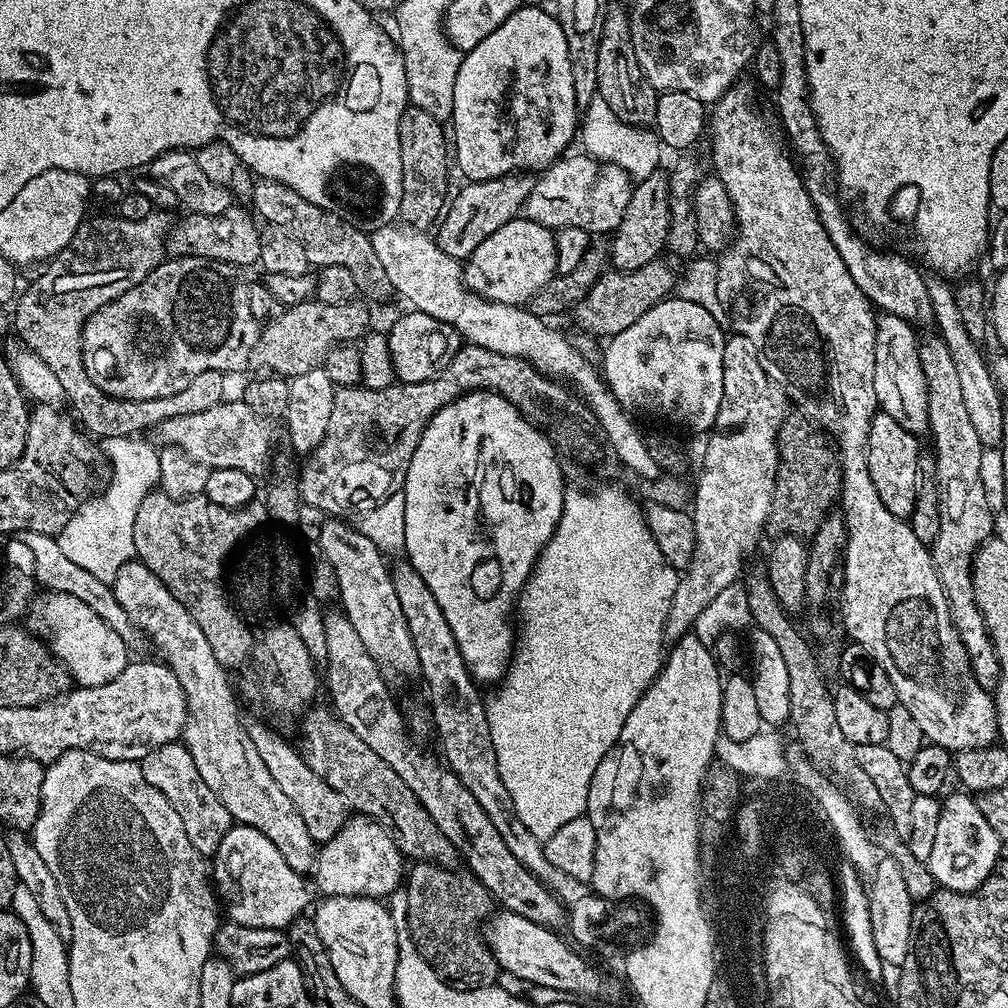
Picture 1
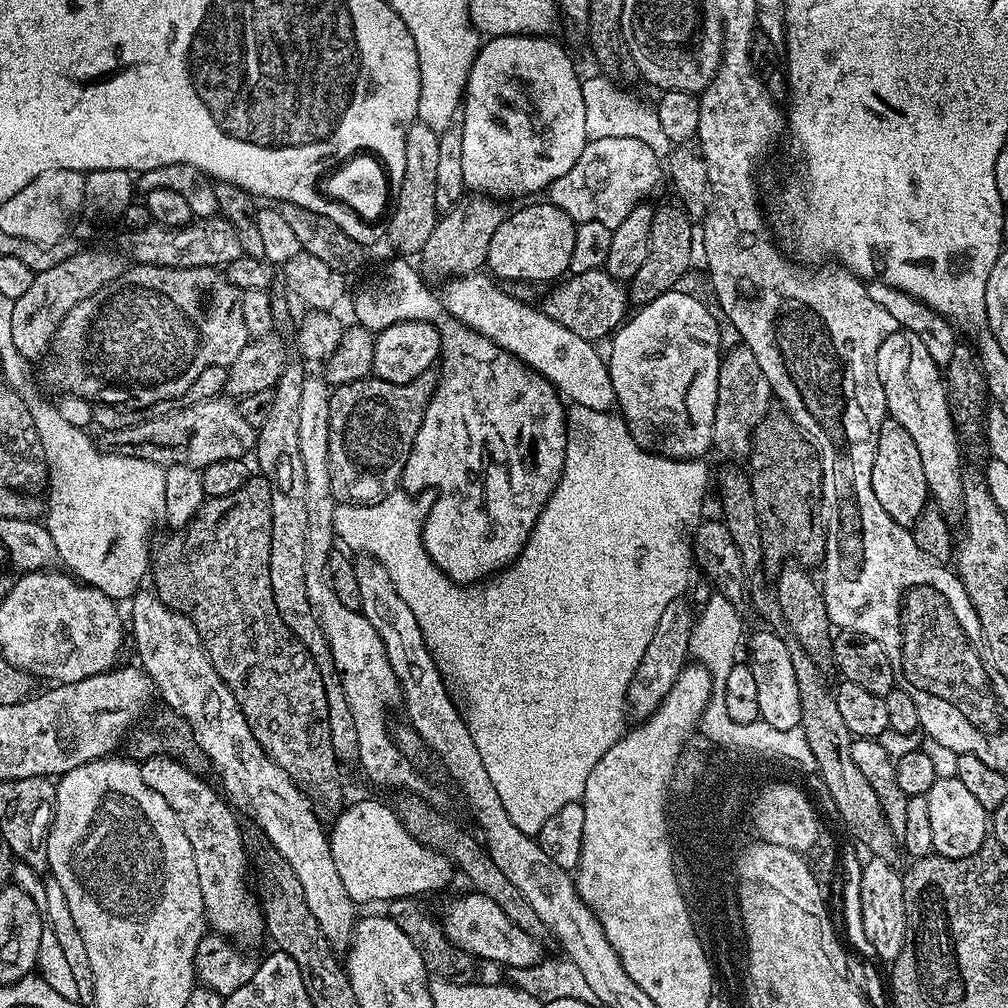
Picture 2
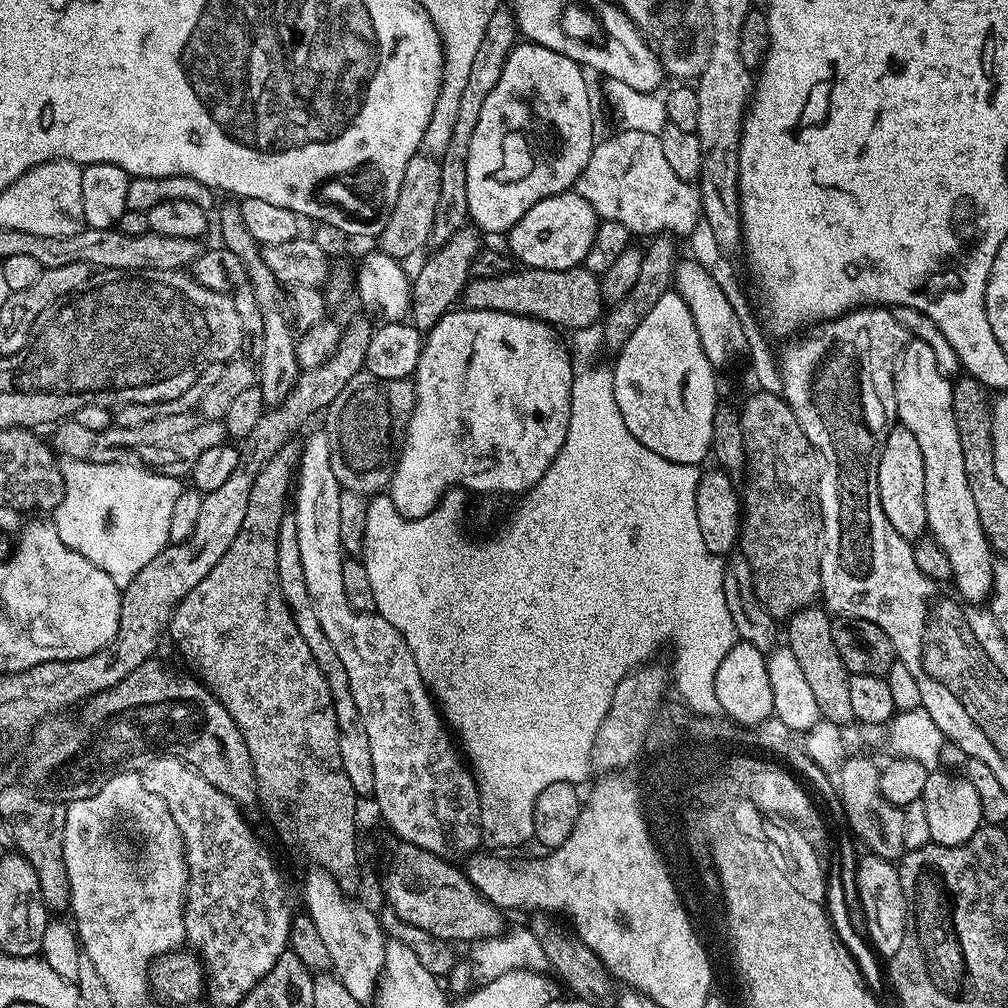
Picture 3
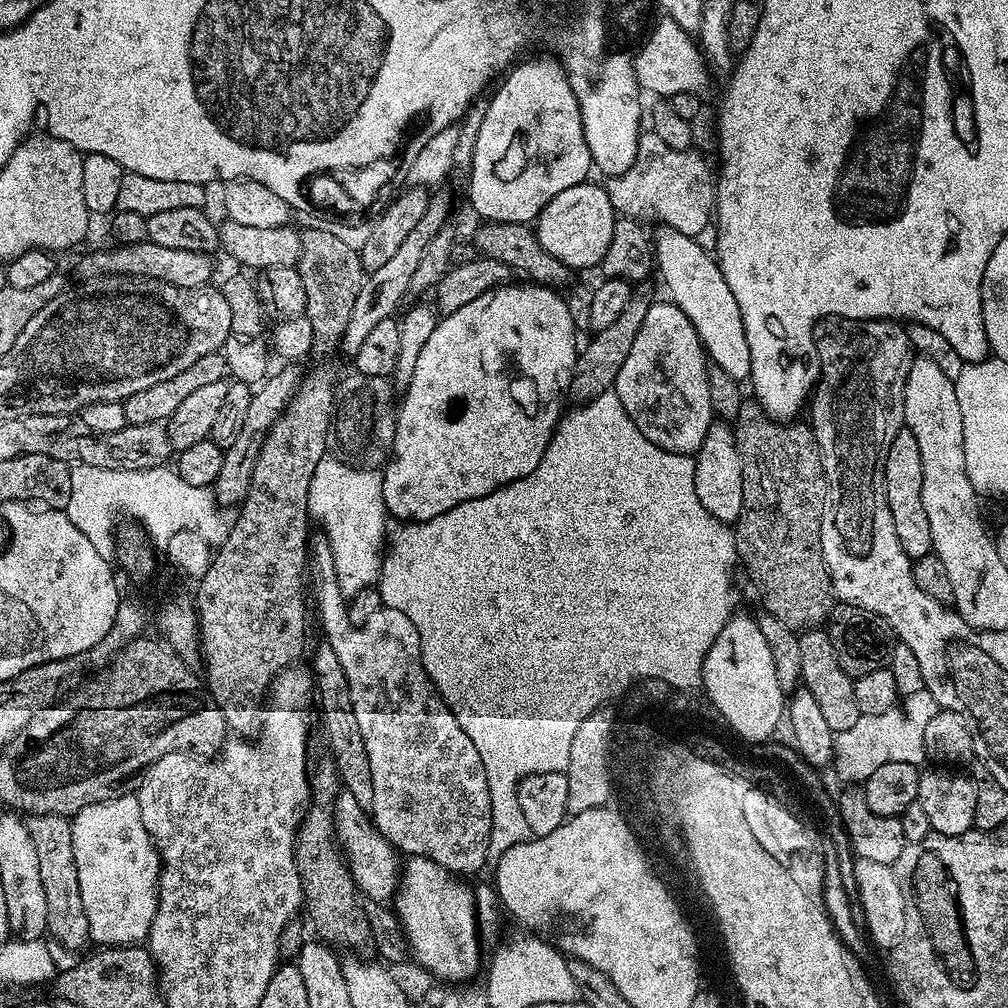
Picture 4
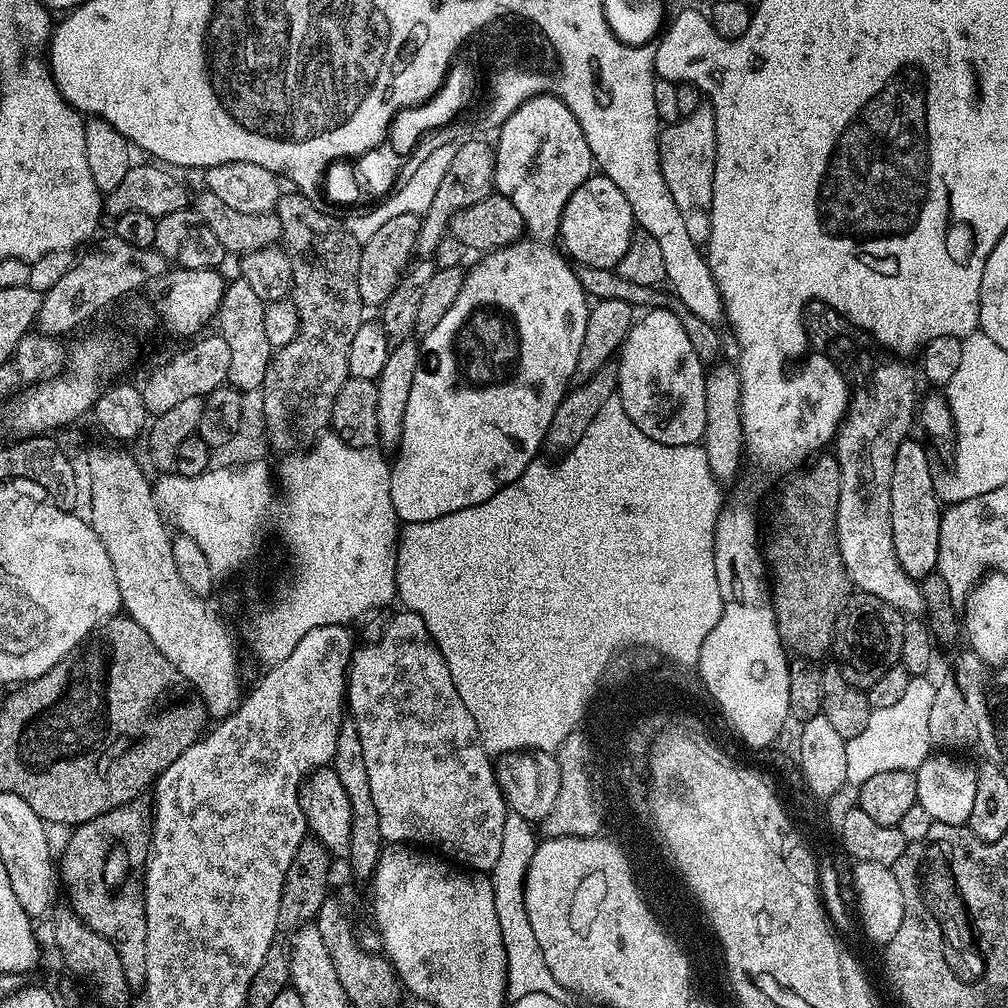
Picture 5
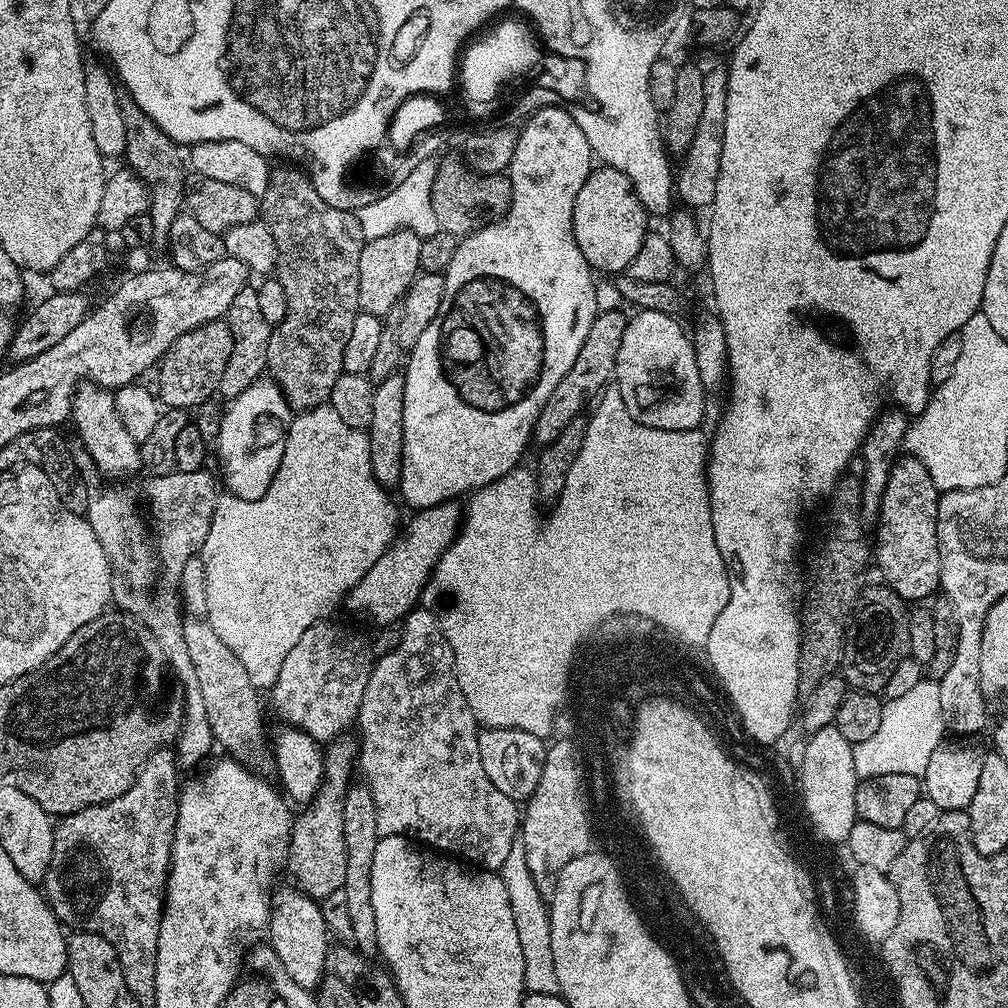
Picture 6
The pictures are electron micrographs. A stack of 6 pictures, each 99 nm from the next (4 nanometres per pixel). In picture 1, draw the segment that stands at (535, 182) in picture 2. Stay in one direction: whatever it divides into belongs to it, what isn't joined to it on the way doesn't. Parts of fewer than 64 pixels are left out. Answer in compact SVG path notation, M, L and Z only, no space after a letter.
M521 6L494 30L494 34L482 38L478 46L463 53L458 78L454 78L454 110L450 121L455 167L457 164L469 181L536 174L561 159L569 151L568 143L577 136L578 109L566 34L562 34L562 26L551 11Z

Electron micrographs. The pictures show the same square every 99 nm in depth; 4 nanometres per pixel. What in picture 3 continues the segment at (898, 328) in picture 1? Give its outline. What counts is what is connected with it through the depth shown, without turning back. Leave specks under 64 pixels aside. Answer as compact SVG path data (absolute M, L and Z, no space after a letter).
M915 338L904 345L896 361L894 402L899 427L914 434L922 450L922 466L926 470L926 518L932 539L946 550L950 558L954 587L969 602L984 602L992 594L994 553L978 522L978 509L966 482L966 466L962 462L962 442L958 442L958 422L952 409L953 381L938 370L934 350Z

